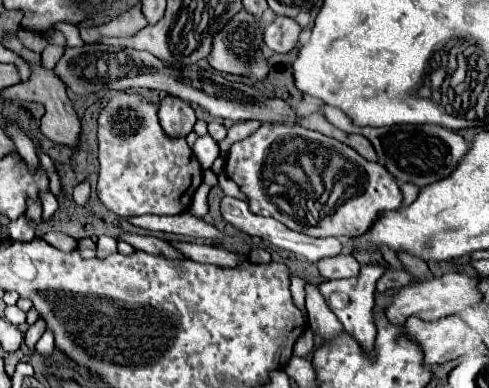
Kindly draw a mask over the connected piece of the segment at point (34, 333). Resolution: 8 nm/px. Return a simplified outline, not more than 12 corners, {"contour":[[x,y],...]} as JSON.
{"contour":[[37,320],[25,334],[25,344],[35,350],[45,332],[45,322]]}

